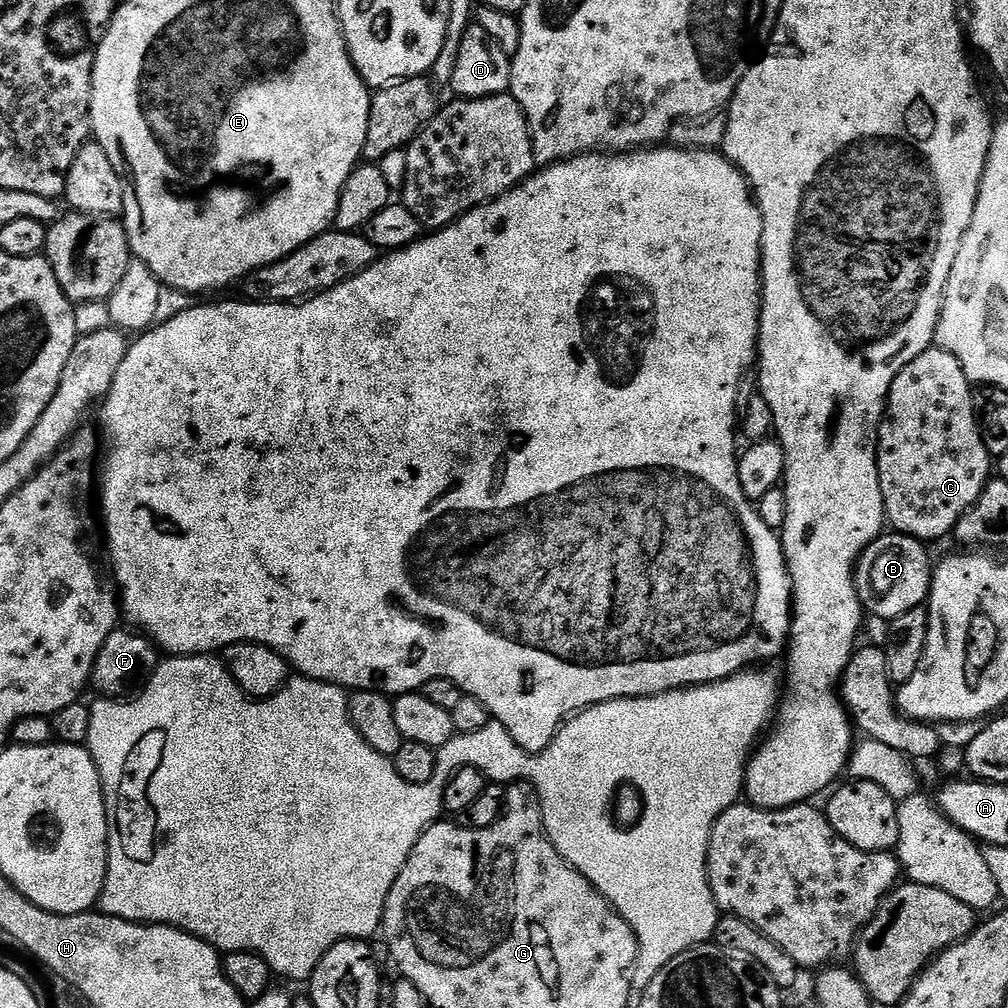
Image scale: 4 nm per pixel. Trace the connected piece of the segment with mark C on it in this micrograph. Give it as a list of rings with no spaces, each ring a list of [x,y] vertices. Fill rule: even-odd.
[[[933,346],[926,349],[914,362],[900,371],[888,391],[884,406],[884,421],[880,424],[880,438],[876,442],[878,478],[882,486],[884,514],[902,536],[931,542],[943,536],[951,537],[956,523],[978,502],[982,490],[994,472],[994,458],[982,446],[982,434],[974,418],[974,388],[966,378],[958,358],[945,348]]]

